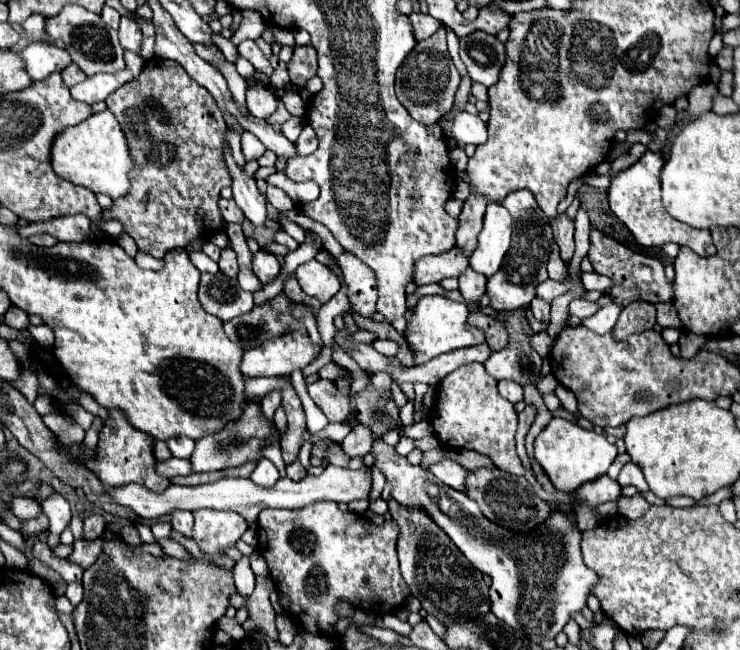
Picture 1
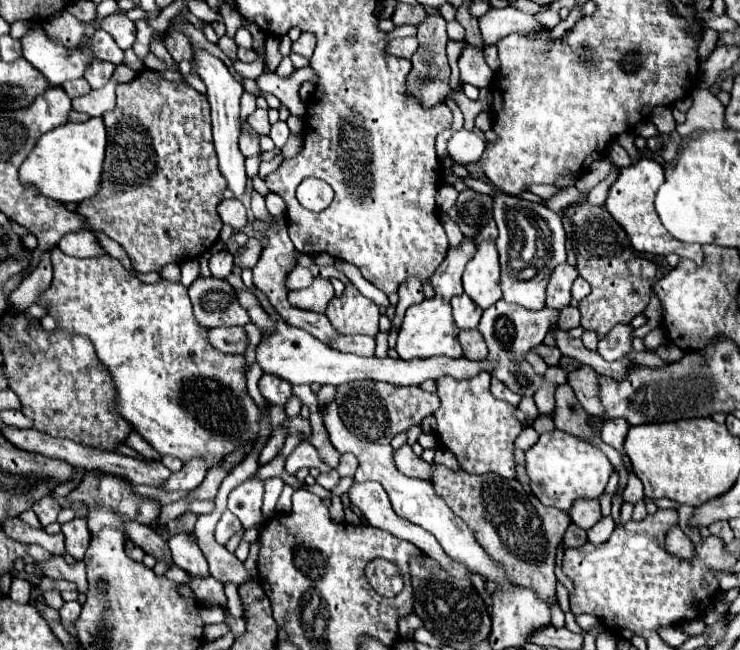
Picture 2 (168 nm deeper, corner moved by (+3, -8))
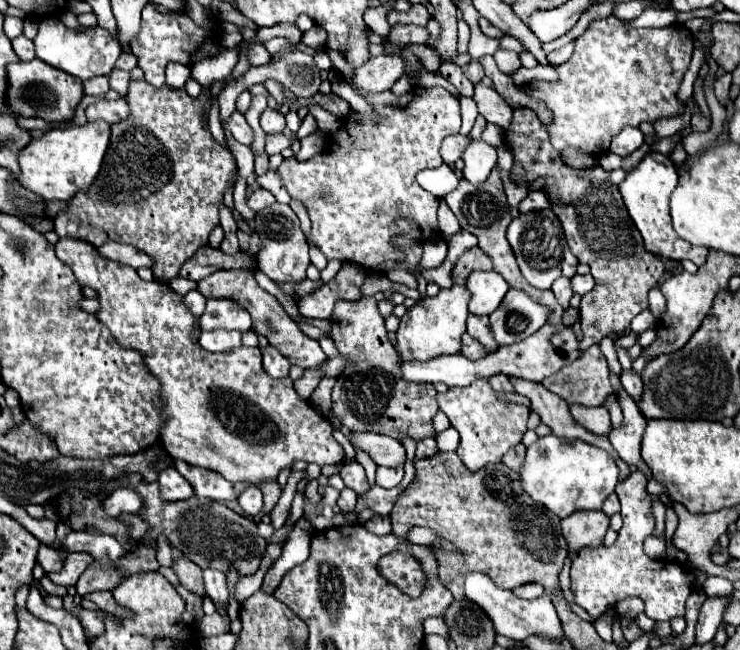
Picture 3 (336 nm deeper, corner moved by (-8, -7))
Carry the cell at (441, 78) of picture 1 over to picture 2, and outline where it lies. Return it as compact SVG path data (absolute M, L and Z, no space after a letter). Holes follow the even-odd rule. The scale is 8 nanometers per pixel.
M438 14L428 16L418 26L418 42L420 42L420 48L412 56L412 70L406 78L408 96L416 96L420 100L422 108L432 108L432 106L440 104L440 100L446 100L446 96L450 92L450 66L446 60L446 42L448 42L446 20Z

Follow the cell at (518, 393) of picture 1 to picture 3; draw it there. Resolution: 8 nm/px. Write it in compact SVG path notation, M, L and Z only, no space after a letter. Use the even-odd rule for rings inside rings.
M493 375L491 379L489 379L489 383L491 383L491 387L495 389L495 391L503 391L503 393L513 393L513 387L511 387L511 381L509 381L509 377L507 375Z

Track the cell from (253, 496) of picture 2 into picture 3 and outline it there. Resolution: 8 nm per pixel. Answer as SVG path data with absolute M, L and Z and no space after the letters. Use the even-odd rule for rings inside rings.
M247 487L239 497L237 497L241 509L247 513L247 515L259 515L261 509L263 509L263 493L259 487Z

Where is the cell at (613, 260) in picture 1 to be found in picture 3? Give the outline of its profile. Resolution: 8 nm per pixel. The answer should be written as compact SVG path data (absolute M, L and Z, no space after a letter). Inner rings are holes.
M521 107L513 111L513 121L509 125L507 131L503 131L503 141L509 147L509 151L513 153L513 167L509 171L509 179L513 183L531 183L537 179L543 179L545 185L541 191L545 191L549 203L551 203L551 211L557 215L557 219L561 221L565 239L569 249L577 255L577 259L585 265L591 267L591 275L595 279L595 287L583 295L581 299L581 331L583 331L583 347L591 347L595 343L599 343L601 337L607 337L611 333L617 331L625 331L631 323L631 319L645 311L649 307L647 303L647 293L651 287L655 287L663 275L663 261L645 251L643 249L643 241L637 235L637 227L633 225L633 219L629 217L621 193L615 187L615 183L611 183L609 173L601 169L601 165L593 165L591 169L573 169L569 165L565 165L561 161L559 151L549 143L549 133L543 127L543 123L539 121L537 113L533 109Z

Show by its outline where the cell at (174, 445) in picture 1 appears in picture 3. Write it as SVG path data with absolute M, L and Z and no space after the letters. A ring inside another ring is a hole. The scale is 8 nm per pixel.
M175 461L175 469L191 483L195 495L209 497L209 499L215 499L215 501L235 499L233 485L219 473L203 469L203 467L189 465L189 463L181 463L181 461Z

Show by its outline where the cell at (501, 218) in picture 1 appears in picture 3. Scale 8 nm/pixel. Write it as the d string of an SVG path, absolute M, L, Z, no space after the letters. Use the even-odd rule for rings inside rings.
M475 271L465 285L471 293L469 313L473 315L491 315L509 291L507 281L497 271Z

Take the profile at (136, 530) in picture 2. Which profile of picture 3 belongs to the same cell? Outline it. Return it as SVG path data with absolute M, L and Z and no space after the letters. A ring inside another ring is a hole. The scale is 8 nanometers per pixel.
M179 559L173 563L173 569L175 573L179 575L179 581L185 589L189 589L191 593L203 597L205 595L205 587L203 587L203 575L201 575L201 569L195 567L195 563L191 563L189 559Z

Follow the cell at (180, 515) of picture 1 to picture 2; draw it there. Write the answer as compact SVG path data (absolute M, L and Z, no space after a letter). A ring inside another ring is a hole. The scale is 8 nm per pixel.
M182 530L174 536L170 536L168 546L172 550L172 560L176 566L180 566L182 570L186 570L188 574L194 574L194 576L208 576L206 558L190 532Z

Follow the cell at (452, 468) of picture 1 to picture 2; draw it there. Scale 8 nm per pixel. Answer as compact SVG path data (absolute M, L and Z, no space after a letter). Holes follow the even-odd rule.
M402 446L400 450L396 450L396 466L400 468L400 472L406 472L406 476L432 482L432 464L418 458L410 446Z

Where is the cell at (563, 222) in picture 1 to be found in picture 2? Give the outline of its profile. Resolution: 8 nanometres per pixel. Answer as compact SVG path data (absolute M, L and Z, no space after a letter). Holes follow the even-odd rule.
M568 262L564 264L558 264L552 272L552 278L548 282L548 296L546 296L546 306L550 308L566 308L570 306L570 288L572 288L572 282L576 280L578 276L578 270L574 266L570 266Z

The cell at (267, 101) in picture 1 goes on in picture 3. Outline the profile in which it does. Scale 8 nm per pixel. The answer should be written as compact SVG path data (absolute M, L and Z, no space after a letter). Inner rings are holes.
M267 107L261 113L259 121L261 121L261 127L265 133L281 133L285 129L285 115L277 109L271 109L271 107Z

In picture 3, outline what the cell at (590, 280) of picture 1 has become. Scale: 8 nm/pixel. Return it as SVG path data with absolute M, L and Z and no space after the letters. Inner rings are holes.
M575 275L571 279L571 289L573 289L573 293L579 293L579 295L585 295L587 291L591 291L593 285L595 285L595 281L591 279L591 275Z

